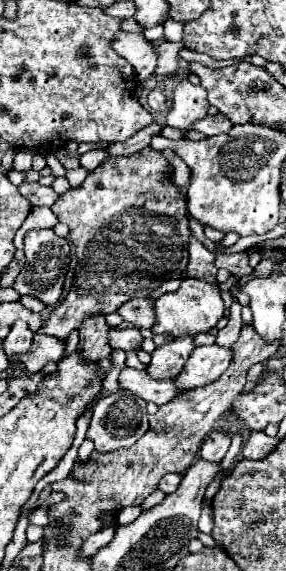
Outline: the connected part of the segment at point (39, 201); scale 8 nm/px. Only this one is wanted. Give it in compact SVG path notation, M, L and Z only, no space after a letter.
M22 182L18 186L18 190L20 190L22 196L26 196L30 200L30 204L33 207L51 207L56 202L56 198L58 198L58 194L50 186L40 186L38 182Z

